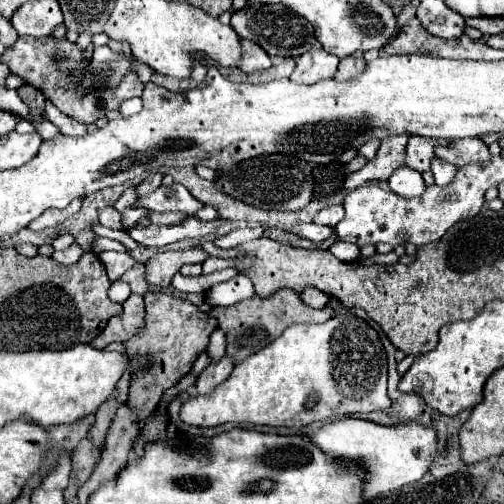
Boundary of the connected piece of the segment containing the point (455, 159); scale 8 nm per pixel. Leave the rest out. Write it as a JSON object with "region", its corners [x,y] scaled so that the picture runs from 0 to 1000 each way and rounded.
{"region":[[[946,272],[927,276],[895,276],[891,288],[867,288],[863,308],[891,319],[903,331],[919,331],[942,319],[966,319],[974,312],[966,288]]]}

